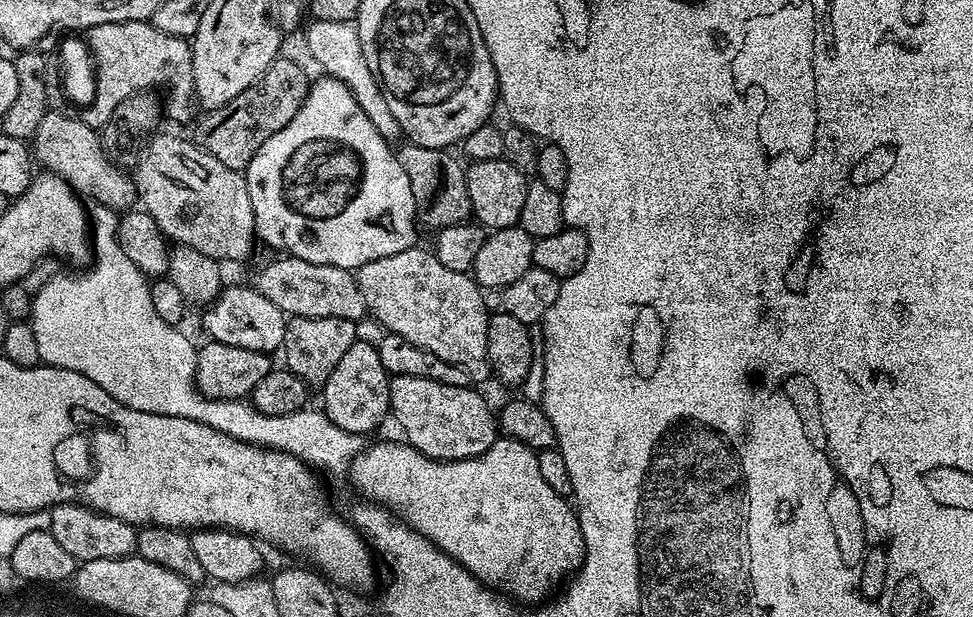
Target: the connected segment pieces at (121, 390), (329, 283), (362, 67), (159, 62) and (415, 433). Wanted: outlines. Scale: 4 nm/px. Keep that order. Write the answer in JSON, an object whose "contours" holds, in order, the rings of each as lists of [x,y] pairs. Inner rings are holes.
{"contours":[[[[93,203],[90,208],[92,253],[90,263],[80,270],[85,272],[52,276],[40,289],[35,289],[30,323],[38,342],[40,363],[86,374],[90,382],[102,386],[110,398],[130,410],[190,418],[235,440],[288,452],[321,473],[343,477],[353,458],[361,452],[362,440],[334,426],[323,411],[267,416],[244,400],[208,400],[196,390],[197,345],[192,345],[179,327],[158,318],[151,301],[149,277],[143,276],[138,266],[126,258],[126,250],[122,250],[122,242],[118,242],[119,225],[117,209]]],[[[284,254],[266,265],[253,280],[251,287],[270,298],[278,310],[289,317],[305,316],[306,318],[346,318],[363,321],[366,316],[362,290],[358,290],[356,277],[349,269],[338,266],[322,266],[318,262],[306,262],[302,258]]],[[[313,19],[311,23],[306,32],[306,46],[313,60],[323,69],[323,73],[342,81],[350,89],[362,112],[374,124],[374,128],[378,130],[384,141],[393,146],[401,143],[404,138],[401,126],[391,113],[385,95],[382,94],[381,87],[378,86],[377,79],[374,78],[373,71],[366,62],[355,25],[350,22],[326,22],[318,19]]],[[[131,20],[130,22],[106,22],[102,26],[94,26],[93,28],[87,29],[86,41],[89,50],[92,52],[92,57],[95,60],[96,65],[96,97],[94,97],[92,105],[90,107],[90,123],[93,128],[100,130],[106,122],[110,122],[110,114],[114,114],[114,110],[118,110],[118,106],[122,102],[126,102],[126,98],[130,98],[134,94],[139,92],[147,92],[149,90],[161,90],[165,88],[168,91],[168,100],[166,96],[166,116],[172,120],[177,120],[180,124],[188,124],[192,120],[192,115],[198,112],[198,101],[194,95],[194,74],[192,73],[192,45],[185,37],[182,36],[171,36],[170,34],[162,34],[162,30],[158,30],[154,25],[146,20]]],[[[393,376],[390,386],[390,416],[404,431],[403,439],[435,460],[465,460],[481,456],[498,438],[494,408],[472,386],[446,386],[430,378]]]]}

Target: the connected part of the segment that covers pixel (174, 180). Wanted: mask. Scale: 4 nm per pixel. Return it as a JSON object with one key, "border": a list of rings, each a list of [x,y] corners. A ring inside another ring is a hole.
{"border":[[[153,135],[143,145],[144,153],[134,171],[136,195],[143,211],[149,212],[154,222],[158,222],[169,241],[194,246],[194,250],[202,250],[202,254],[221,262],[246,259],[252,252],[254,241],[254,210],[250,206],[250,190],[246,186],[244,172],[222,166],[222,162],[218,162],[218,158],[211,156],[199,143],[192,141],[191,144],[180,136],[160,135]]]}

